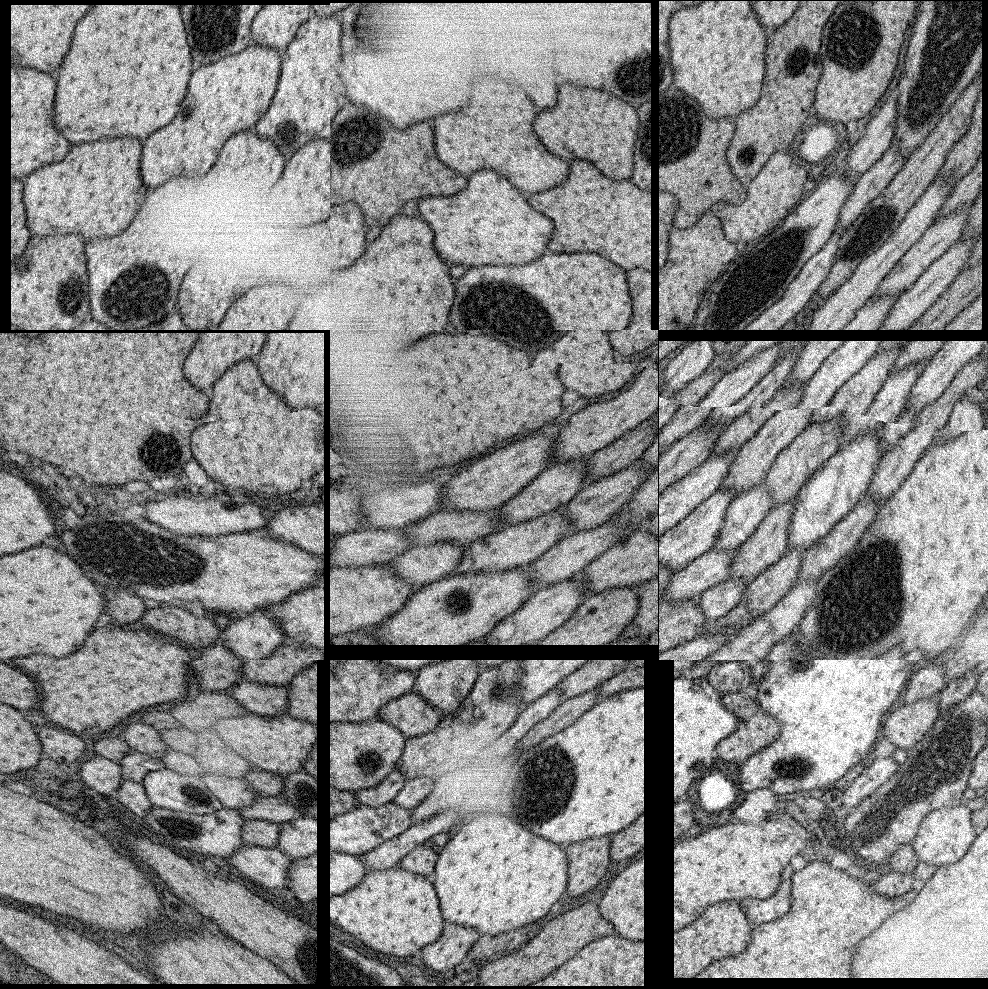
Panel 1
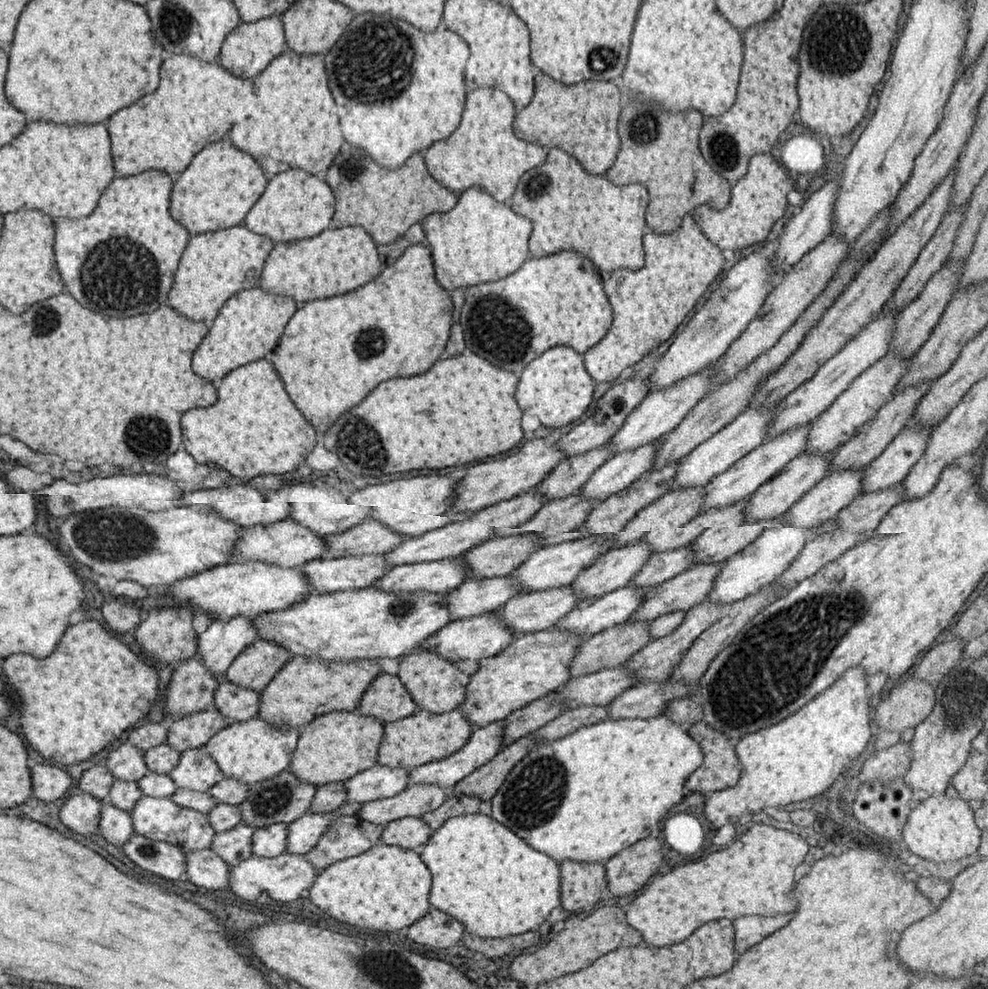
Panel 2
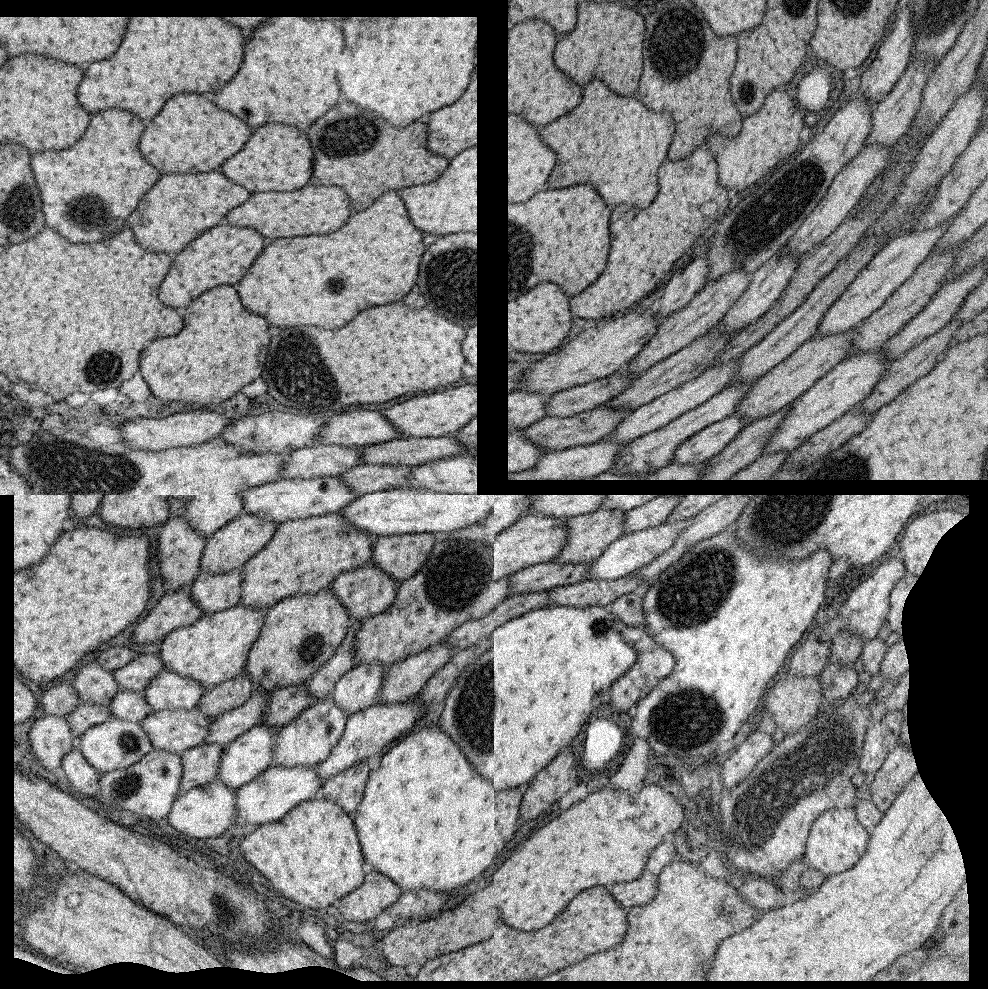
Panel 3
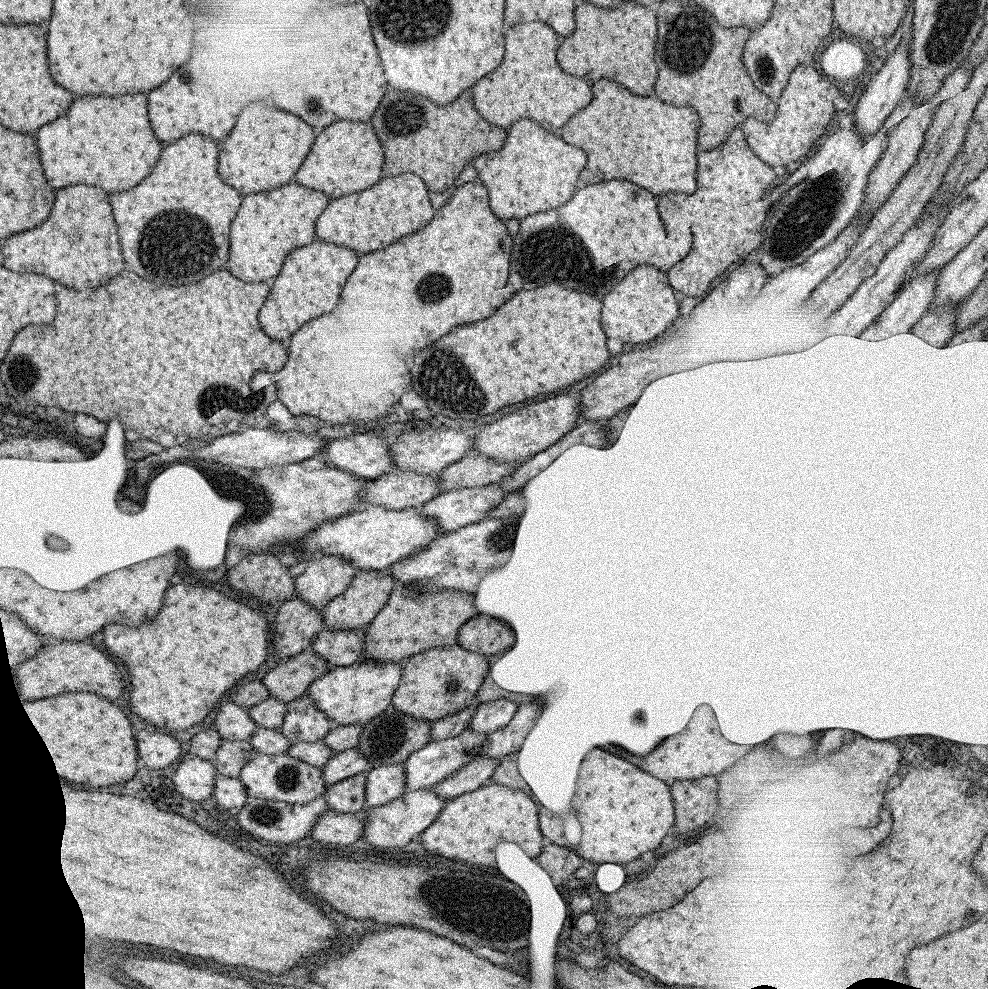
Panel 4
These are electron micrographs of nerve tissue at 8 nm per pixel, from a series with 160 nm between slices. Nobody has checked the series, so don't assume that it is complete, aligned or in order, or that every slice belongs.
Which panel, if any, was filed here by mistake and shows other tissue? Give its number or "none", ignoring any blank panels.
none

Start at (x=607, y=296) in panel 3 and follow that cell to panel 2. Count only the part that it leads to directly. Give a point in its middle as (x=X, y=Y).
(x=647, y=306)

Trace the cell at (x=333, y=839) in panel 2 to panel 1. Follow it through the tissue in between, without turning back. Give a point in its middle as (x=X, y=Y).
(x=386, y=857)

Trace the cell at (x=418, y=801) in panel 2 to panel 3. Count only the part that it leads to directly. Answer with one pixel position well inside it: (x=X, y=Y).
(x=408, y=680)

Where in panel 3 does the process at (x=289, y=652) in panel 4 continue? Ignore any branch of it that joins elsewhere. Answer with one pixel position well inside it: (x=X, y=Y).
(x=180, y=554)

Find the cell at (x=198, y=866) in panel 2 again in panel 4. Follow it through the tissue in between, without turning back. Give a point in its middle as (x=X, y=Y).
(x=341, y=830)

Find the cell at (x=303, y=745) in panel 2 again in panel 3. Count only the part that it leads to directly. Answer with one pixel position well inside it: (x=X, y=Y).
(x=296, y=637)

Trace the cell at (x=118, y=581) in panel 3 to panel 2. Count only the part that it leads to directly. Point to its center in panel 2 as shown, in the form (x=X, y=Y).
(x=93, y=688)

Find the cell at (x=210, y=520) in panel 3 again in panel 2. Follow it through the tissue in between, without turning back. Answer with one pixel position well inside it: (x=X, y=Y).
(x=217, y=648)

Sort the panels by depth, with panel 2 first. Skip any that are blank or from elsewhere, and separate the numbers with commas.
2, 4, 1, 3

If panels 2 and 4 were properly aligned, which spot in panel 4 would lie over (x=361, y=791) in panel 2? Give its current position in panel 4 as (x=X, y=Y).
(x=455, y=734)

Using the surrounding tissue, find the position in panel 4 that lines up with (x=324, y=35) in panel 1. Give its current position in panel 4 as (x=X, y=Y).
(x=343, y=12)

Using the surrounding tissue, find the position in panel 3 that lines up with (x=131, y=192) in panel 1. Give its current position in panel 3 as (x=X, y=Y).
(x=66, y=117)

